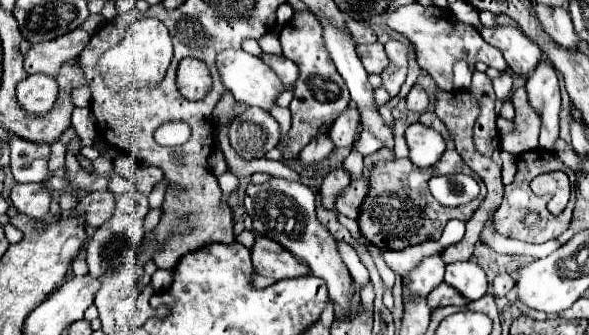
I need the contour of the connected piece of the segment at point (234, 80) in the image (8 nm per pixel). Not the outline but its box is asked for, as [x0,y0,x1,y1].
[217,50,285,112]

